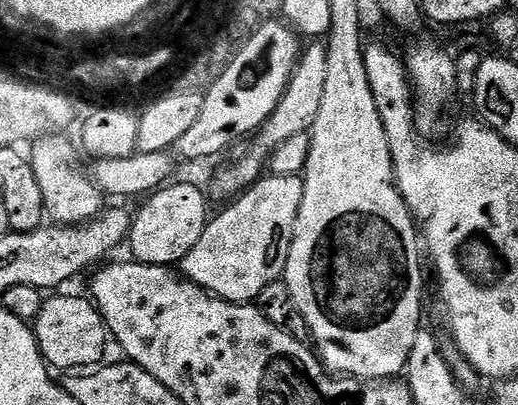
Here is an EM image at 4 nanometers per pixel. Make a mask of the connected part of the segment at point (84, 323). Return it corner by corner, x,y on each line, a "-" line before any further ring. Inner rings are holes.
51,295
44,300
37,319
33,322
35,338
39,344
39,354
43,356
43,360
47,362
48,366
55,371
58,371
58,369
67,369
63,371
83,371
88,367
98,366
104,360
103,352
107,349
107,341
109,345
107,325
99,313
99,308
97,308
94,301
86,296
83,296
84,298
55,296
59,295

